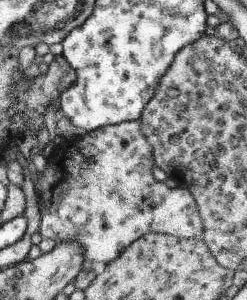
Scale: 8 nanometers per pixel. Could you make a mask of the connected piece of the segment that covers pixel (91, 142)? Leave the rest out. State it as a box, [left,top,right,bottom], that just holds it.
[34,121,203,263]

